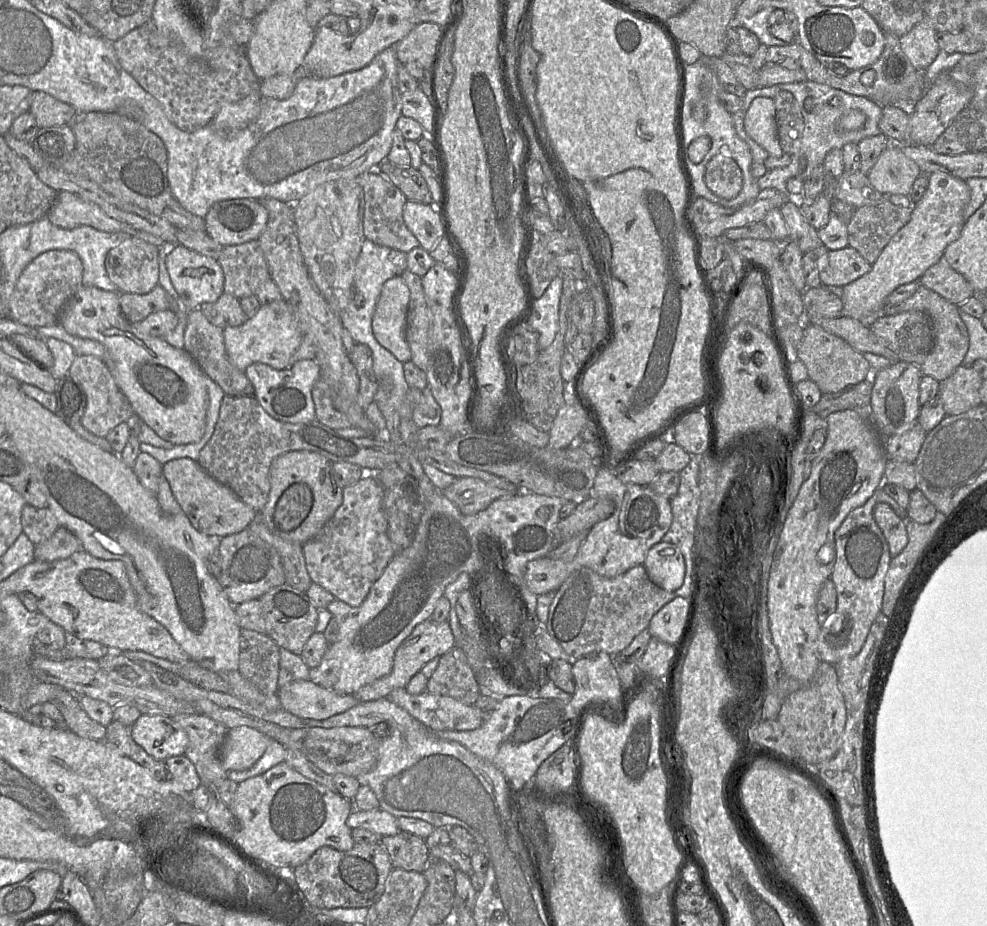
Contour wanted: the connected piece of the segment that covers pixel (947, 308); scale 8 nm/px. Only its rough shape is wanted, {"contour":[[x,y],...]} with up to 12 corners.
{"contour":[[921,284],[895,306],[930,317],[923,375],[946,379],[969,345],[959,306]]}

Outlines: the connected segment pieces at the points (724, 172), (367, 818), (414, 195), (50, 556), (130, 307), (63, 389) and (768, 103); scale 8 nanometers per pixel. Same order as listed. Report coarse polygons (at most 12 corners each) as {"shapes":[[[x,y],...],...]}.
{"shapes":[[[729,156],[707,164],[705,184],[719,198],[734,199],[742,172]],[[380,808],[354,809],[352,830],[365,828],[379,837],[401,831],[397,817]],[[385,160],[376,170],[408,201],[432,204],[425,179],[412,166]],[[59,526],[34,549],[34,561],[53,562],[82,550],[78,538]],[[159,285],[147,294],[119,294],[130,323],[172,309],[173,297]],[[69,374],[57,380],[56,414],[80,422],[86,394]],[[757,97],[744,129],[770,156],[783,155],[775,103]]]}

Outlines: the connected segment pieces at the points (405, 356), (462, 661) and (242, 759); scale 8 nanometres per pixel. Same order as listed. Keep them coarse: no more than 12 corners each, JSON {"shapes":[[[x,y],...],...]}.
{"shapes":[[[387,280],[372,329],[398,361],[411,361],[406,340],[410,290]],[[460,647],[440,657],[426,691],[474,705],[480,688]],[[247,726],[228,729],[224,769],[251,768],[272,740]]]}

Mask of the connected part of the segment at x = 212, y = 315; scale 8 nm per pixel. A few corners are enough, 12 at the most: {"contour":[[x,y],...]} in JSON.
{"contour":[[224,292],[199,308],[222,329],[248,319],[239,299]]}

